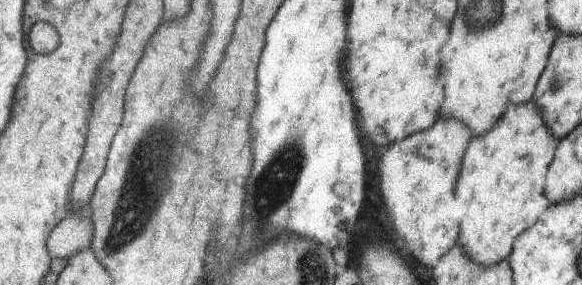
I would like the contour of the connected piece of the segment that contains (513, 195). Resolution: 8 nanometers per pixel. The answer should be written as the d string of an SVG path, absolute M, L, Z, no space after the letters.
M533 99L509 106L501 121L497 121L495 129L473 137L473 145L469 145L469 157L465 157L465 173L461 173L461 185L457 185L457 197L461 197L467 209L465 229L461 229L461 241L458 244L464 247L463 251L472 260L489 266L509 257L515 247L516 237L531 228L550 206L548 169L553 169L553 161L557 161L557 145L561 145L561 140L546 125L545 117L541 117L539 106Z

